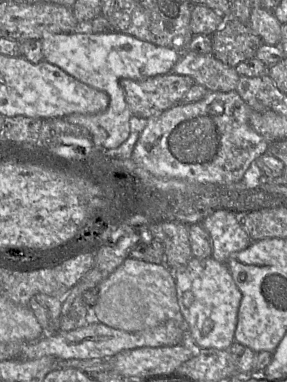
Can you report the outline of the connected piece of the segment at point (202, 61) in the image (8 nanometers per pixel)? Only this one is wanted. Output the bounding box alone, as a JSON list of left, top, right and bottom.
[172,52,239,92]

